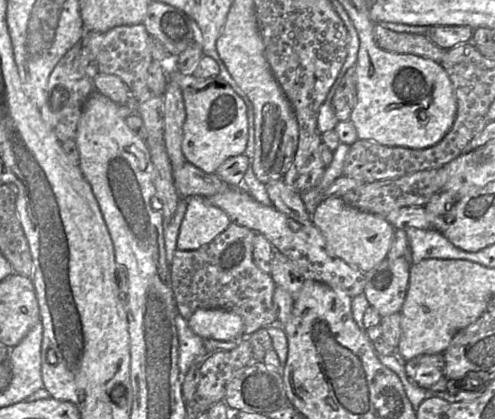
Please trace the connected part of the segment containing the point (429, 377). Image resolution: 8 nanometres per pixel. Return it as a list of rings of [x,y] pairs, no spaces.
[[[442,353],[423,354],[405,364],[407,377],[422,388],[430,388],[444,377],[445,360]]]

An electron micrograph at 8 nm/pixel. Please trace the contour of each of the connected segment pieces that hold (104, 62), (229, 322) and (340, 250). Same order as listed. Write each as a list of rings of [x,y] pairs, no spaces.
[[[139,23],[116,26],[106,32],[85,30],[81,41],[93,54],[99,72],[120,77],[129,87],[131,95],[138,102],[143,102],[154,96],[147,83],[148,68],[153,61],[151,39],[144,24]]]
[[[197,309],[187,322],[190,329],[203,339],[228,341],[244,336],[241,317],[223,309]]]
[[[327,197],[311,219],[333,253],[360,272],[367,273],[387,257],[395,228],[385,218],[354,208],[342,197]]]

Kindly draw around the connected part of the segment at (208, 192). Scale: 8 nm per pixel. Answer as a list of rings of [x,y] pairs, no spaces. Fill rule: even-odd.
[[[188,161],[175,174],[174,182],[179,195],[185,199],[192,196],[209,198],[234,188],[221,180],[216,173],[205,173]]]

